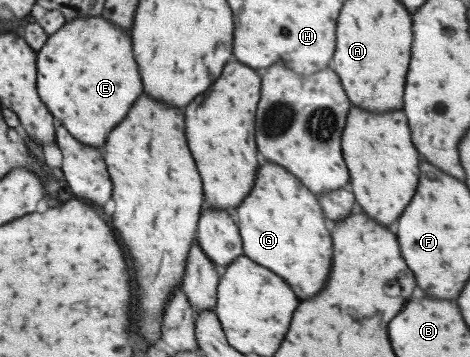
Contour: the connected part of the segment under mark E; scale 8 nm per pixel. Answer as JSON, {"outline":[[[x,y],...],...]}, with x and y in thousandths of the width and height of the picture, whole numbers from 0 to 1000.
{"outline":[[[217,45],[162,50],[136,62],[115,95],[100,98],[85,140],[74,146],[77,263],[87,291],[98,297],[98,308],[140,359],[140,370],[147,370],[157,392],[183,412],[213,417],[230,373],[268,325],[272,303],[302,258],[289,179],[277,146],[277,101]]]}

